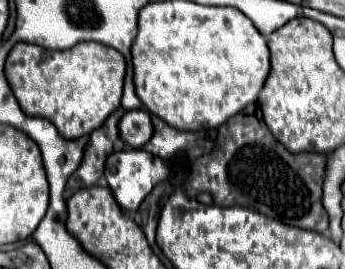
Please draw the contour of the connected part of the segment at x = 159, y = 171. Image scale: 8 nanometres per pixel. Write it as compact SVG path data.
M134 148L120 150L120 152L110 154L110 158L106 160L104 176L108 180L108 186L110 186L116 202L120 204L120 208L136 210L140 206L140 202L150 194L150 190L170 176L170 164L166 160L162 160L160 156L154 156L146 150L134 150Z

